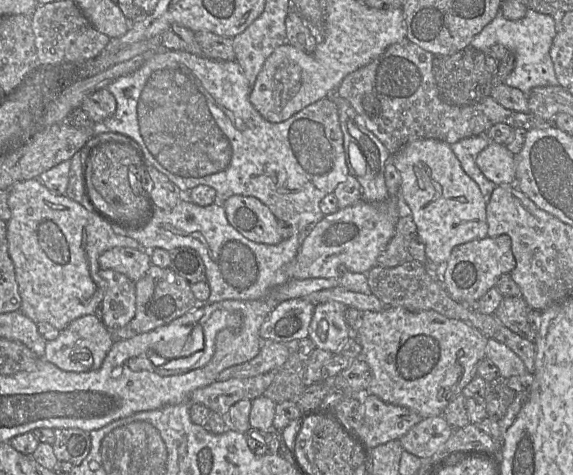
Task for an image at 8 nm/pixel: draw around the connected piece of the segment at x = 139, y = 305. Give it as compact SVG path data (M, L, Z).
M151 264L144 277L135 283L135 287L135 316L126 326L111 331L115 340L130 339L166 325L200 304L193 295L191 285L171 268L161 268Z

